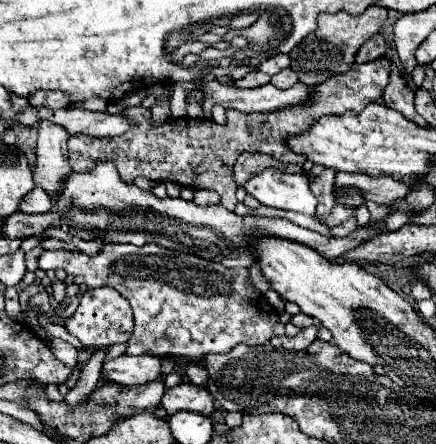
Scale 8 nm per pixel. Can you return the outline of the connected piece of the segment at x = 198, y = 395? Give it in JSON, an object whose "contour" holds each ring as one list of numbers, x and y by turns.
{"contour":[[184,382,184,384,178,384,164,392,162,408,166,410,168,416,172,416,180,410,188,410,188,412,198,412,198,414,210,418,214,412,214,400,206,392,206,388]]}

